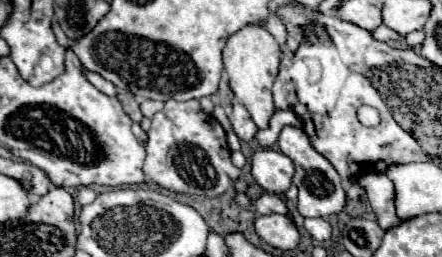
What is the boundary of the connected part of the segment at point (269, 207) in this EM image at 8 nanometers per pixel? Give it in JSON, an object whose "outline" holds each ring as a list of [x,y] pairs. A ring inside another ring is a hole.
{"outline":[[[261,192],[259,198],[257,198],[253,204],[255,204],[255,210],[257,210],[259,214],[273,214],[273,212],[287,214],[285,202],[283,202],[277,194],[271,194],[271,192]]]}

